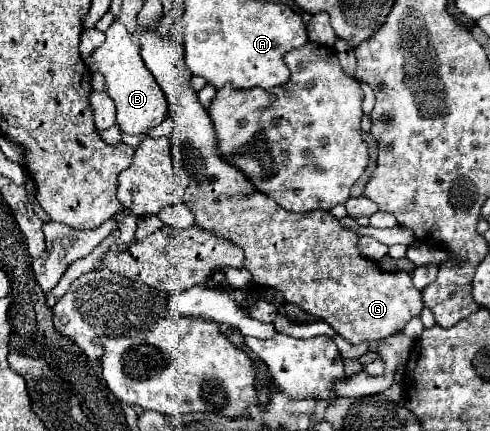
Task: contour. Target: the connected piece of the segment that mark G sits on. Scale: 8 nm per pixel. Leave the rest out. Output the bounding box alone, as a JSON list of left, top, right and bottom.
[139,28,423,344]

